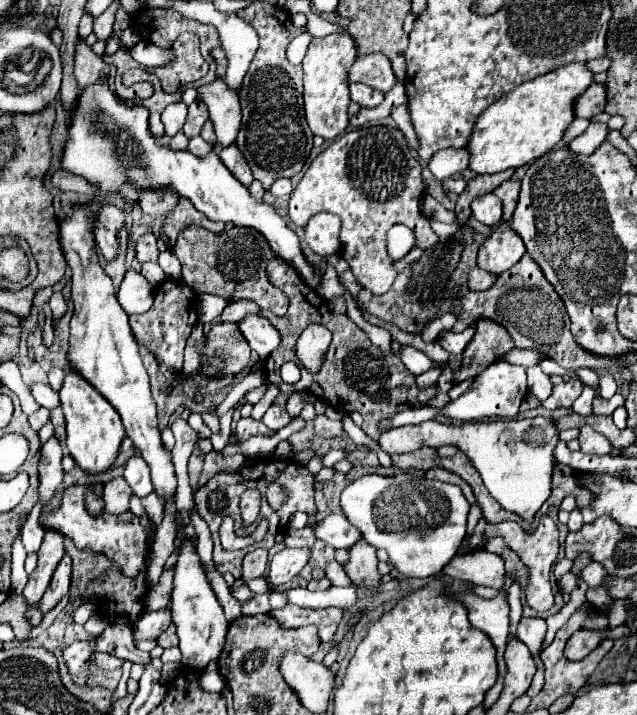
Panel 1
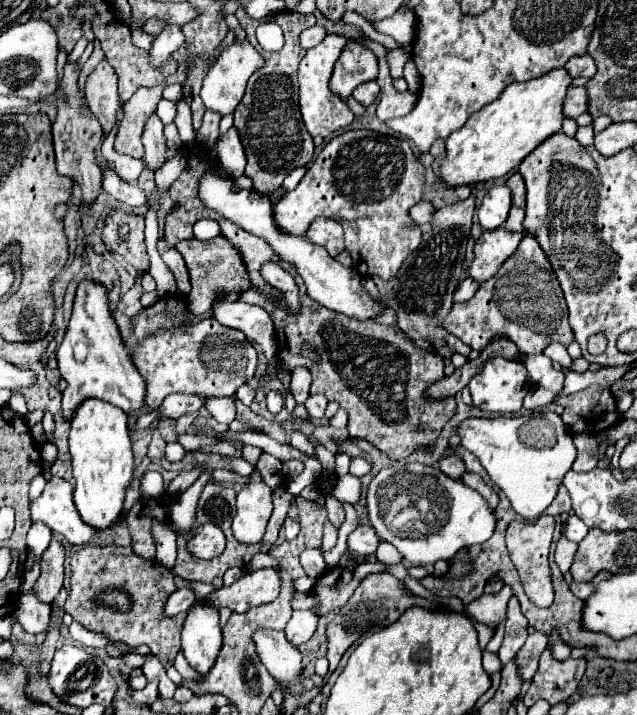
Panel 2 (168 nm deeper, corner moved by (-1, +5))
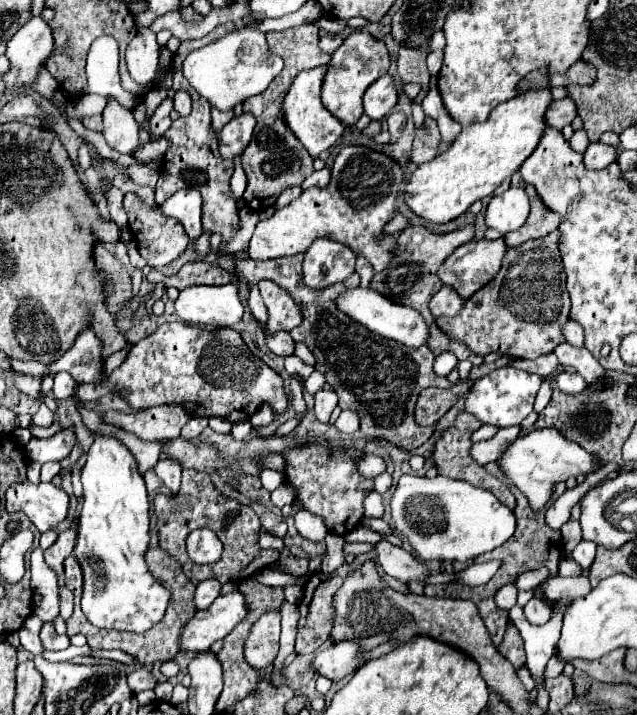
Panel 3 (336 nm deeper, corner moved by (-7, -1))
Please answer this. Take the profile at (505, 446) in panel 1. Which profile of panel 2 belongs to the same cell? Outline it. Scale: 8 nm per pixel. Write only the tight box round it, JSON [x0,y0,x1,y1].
[455,411,577,521]

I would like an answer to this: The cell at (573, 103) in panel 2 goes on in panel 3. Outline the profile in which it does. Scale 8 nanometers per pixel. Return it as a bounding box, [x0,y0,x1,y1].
[547,97,577,131]

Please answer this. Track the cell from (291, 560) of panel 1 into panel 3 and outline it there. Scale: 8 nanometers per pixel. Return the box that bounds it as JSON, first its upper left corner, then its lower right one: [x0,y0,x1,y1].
[179,591,247,653]

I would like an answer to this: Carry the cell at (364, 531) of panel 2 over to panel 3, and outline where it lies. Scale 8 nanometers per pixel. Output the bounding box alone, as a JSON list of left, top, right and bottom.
[377,541,431,583]

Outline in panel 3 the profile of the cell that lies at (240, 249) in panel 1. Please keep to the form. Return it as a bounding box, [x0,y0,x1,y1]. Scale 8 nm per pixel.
[147,261,229,291]

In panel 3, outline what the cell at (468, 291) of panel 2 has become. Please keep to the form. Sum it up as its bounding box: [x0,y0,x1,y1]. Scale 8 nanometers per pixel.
[429,287,465,319]

